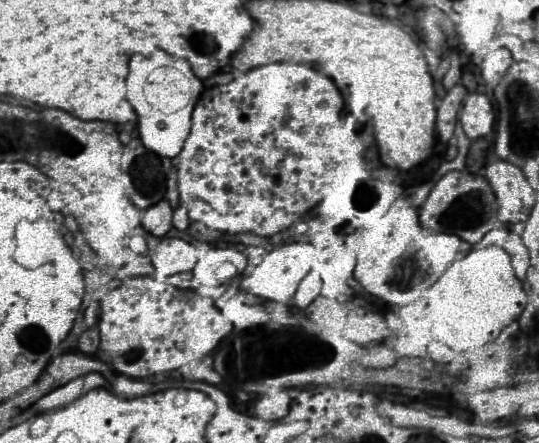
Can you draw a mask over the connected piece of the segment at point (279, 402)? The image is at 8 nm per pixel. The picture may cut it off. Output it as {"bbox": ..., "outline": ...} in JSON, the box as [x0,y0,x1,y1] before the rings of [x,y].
{"bbox":[256,391,292,423],"outline":[[[280,391],[274,395],[264,395],[256,403],[256,415],[260,419],[276,423],[276,421],[282,421],[290,413],[290,405],[292,405],[292,397],[286,391]]]}

